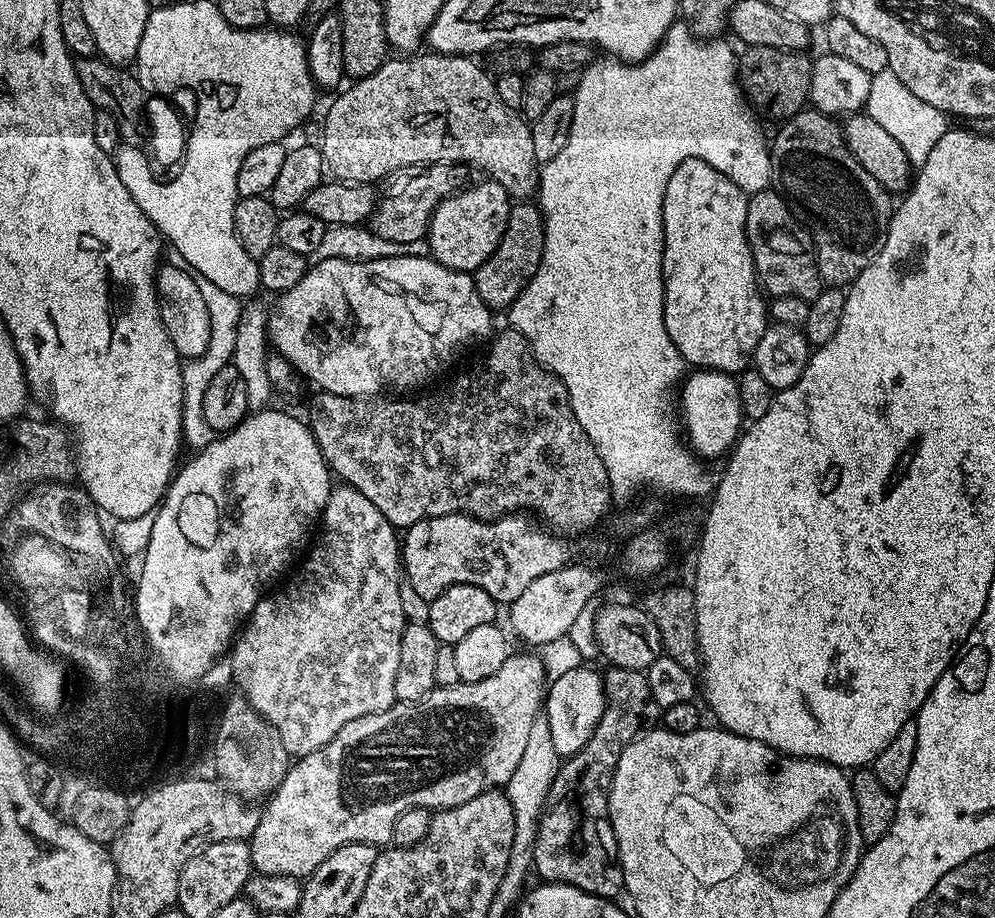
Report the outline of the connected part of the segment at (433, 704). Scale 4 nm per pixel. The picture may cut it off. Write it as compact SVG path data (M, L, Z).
M528 652L510 654L498 674L486 678L482 682L458 683L448 687L435 687L421 700L411 702L397 702L382 710L378 714L366 714L362 718L354 718L354 722L346 722L338 734L326 746L314 750L310 754L299 757L289 767L288 773L282 778L282 782L276 787L275 792L267 797L265 808L260 812L260 821L254 830L250 841L252 849L252 867L261 876L294 876L306 878L334 850L338 850L347 844L374 844L384 846L392 839L394 822L404 812L414 807L424 807L429 810L453 808L462 806L462 802L470 802L470 798L478 798L485 790L500 790L507 785L508 779L518 770L518 762L522 762L522 754L526 751L526 742L530 739L530 729L542 712L542 705L546 699L546 673L544 664L539 655Z

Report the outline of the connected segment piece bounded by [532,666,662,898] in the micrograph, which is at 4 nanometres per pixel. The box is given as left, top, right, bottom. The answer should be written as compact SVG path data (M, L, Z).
M609 667L603 673L604 678L604 713L594 730L594 734L572 756L561 763L560 771L556 773L552 788L548 791L546 811L541 815L539 831L552 832L548 845L544 848L544 840L536 839L532 846L532 867L540 868L539 879L553 884L569 884L578 890L586 890L595 896L614 898L624 890L624 875L620 865L618 846L614 838L612 823L608 821L608 791L612 785L612 775L618 766L618 758L622 750L641 732L651 729L661 719L662 710L654 702L650 694L648 677L643 671Z

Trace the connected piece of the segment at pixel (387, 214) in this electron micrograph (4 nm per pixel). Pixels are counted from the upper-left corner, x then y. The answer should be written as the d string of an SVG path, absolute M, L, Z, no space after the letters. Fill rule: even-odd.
M441 162L429 164L413 172L401 170L395 173L387 181L388 189L382 192L376 201L376 209L372 211L370 217L372 232L378 234L378 238L386 238L399 244L425 239L434 210L446 198L469 187L468 172L470 173L470 168L467 164Z

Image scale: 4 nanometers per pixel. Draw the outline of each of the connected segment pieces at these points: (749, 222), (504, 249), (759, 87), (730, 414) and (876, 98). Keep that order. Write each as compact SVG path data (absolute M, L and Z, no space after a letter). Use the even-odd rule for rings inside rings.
M765 190L753 192L748 196L748 209L746 210L746 226L744 227L748 235L748 245L752 251L752 261L756 267L757 277L762 285L763 291L769 297L793 296L811 301L818 298L822 291L822 281L816 269L816 254L813 245L807 235L800 236L802 233L801 225L791 208L788 201L776 190Z
M513 203L506 230L502 234L502 242L498 242L494 254L490 254L490 258L486 258L486 262L482 262L482 266L478 266L474 273L476 289L487 308L507 310L515 302L530 278L534 278L543 249L544 214L540 211L539 203Z
M770 46L749 47L739 57L738 79L740 87L751 107L761 113L777 116L777 121L789 120L791 116L805 111L809 103L808 91L812 77L813 57L804 52L787 52Z
M696 370L693 373L693 376L691 373L678 388L678 393L680 392L678 416L680 412L679 419L682 421L687 443L697 457L720 455L723 457L735 445L742 431L740 386L737 377L711 370Z
M890 71L873 75L866 115L874 118L874 122L878 122L878 126L882 126L882 130L886 130L886 134L890 134L890 138L894 138L894 142L906 150L906 158L914 166L924 164L938 138L950 130L949 119L942 110L910 94L910 90L906 90L906 86L902 86L902 82Z

